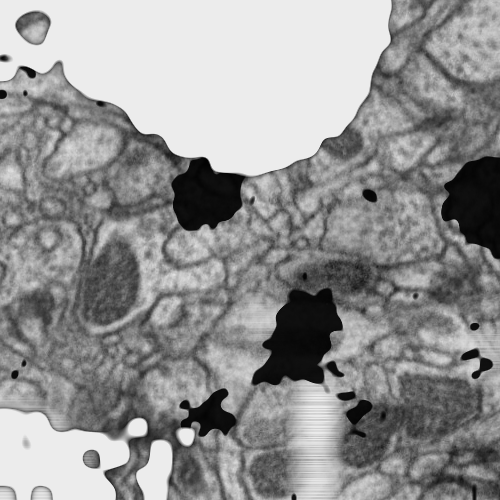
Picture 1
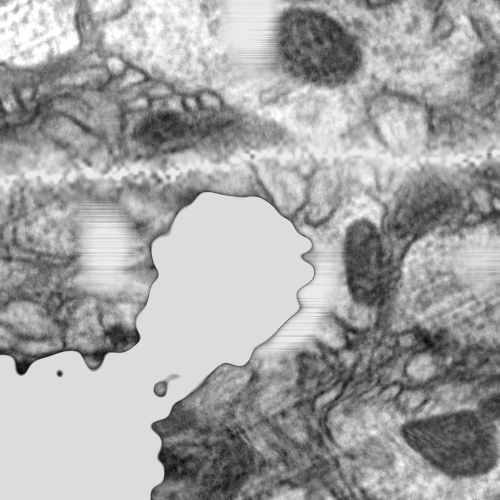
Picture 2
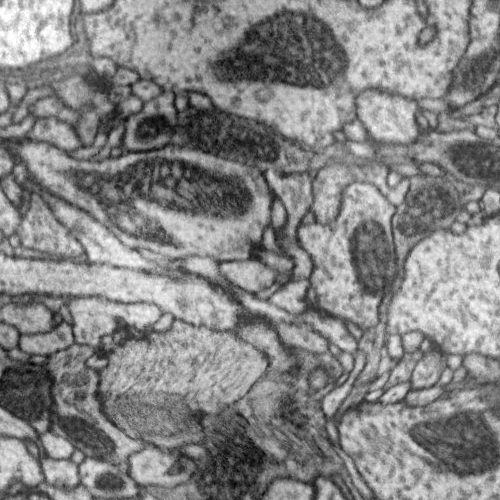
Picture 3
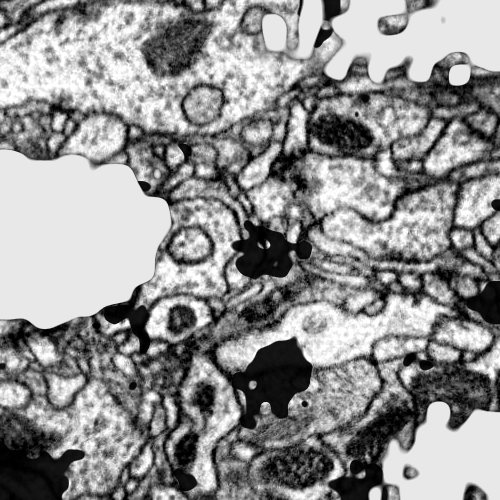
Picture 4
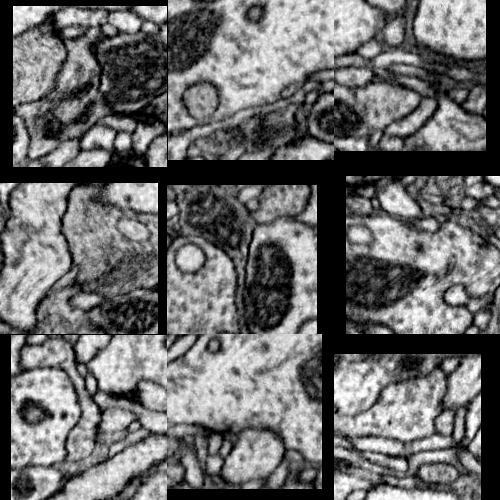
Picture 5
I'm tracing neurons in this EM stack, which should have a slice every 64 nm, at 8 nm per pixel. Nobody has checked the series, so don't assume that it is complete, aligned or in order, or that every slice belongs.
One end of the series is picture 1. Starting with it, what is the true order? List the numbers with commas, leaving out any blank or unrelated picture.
1, 4, 5, 2, 3

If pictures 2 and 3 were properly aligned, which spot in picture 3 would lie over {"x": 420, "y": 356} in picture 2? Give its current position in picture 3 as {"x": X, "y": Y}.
{"x": 429, "y": 355}

